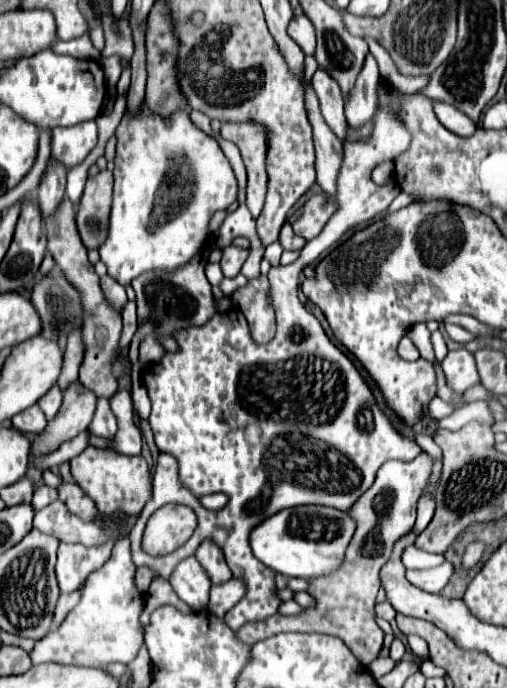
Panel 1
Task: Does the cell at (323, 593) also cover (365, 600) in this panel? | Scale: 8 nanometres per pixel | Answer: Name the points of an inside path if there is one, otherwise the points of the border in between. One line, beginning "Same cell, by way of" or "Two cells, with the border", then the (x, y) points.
Same cell, by way of (345, 591)

